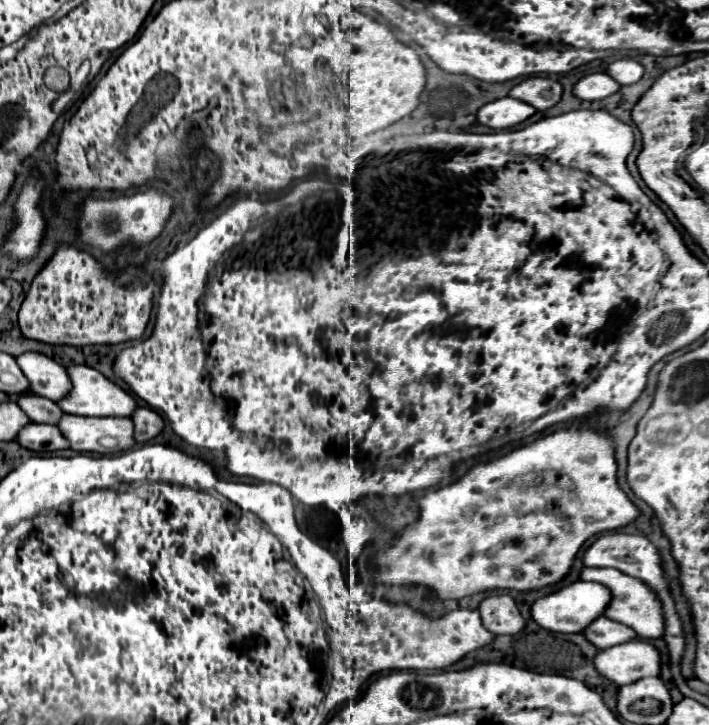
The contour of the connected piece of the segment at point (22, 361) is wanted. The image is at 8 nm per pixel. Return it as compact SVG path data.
M24 353L16 357L16 361L24 375L30 379L32 393L52 401L60 401L72 391L72 381L66 367L58 365L54 359L40 353Z

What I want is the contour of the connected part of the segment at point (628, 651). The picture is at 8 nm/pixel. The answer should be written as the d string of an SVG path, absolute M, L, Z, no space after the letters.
M632 641L600 651L596 669L616 685L628 685L642 677L660 675L660 651L648 641Z

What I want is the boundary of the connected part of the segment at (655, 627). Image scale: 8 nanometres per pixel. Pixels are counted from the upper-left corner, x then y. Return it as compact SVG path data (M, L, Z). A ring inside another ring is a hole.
M584 567L582 575L584 581L598 581L606 585L612 591L612 603L608 605L606 615L618 623L624 623L632 627L638 637L644 639L660 639L664 637L664 613L662 613L662 603L660 599L652 593L652 589L642 583L636 577L630 577L626 573L620 573L618 569L594 569L594 567Z

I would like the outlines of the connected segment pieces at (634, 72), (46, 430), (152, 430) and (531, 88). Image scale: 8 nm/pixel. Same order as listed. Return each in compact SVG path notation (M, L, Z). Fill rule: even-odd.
M620 59L608 67L608 75L612 75L612 79L616 79L620 85L636 83L642 77L642 73L644 67L636 59Z
M30 423L30 427L24 427L18 435L18 443L38 453L52 453L70 447L68 439L60 433L56 425L42 425L42 423Z
M140 407L132 415L132 421L136 425L136 441L146 443L154 439L164 429L164 419L150 407Z
M528 77L522 83L518 83L510 91L510 95L520 101L526 101L538 111L546 111L560 101L562 85L550 77Z

